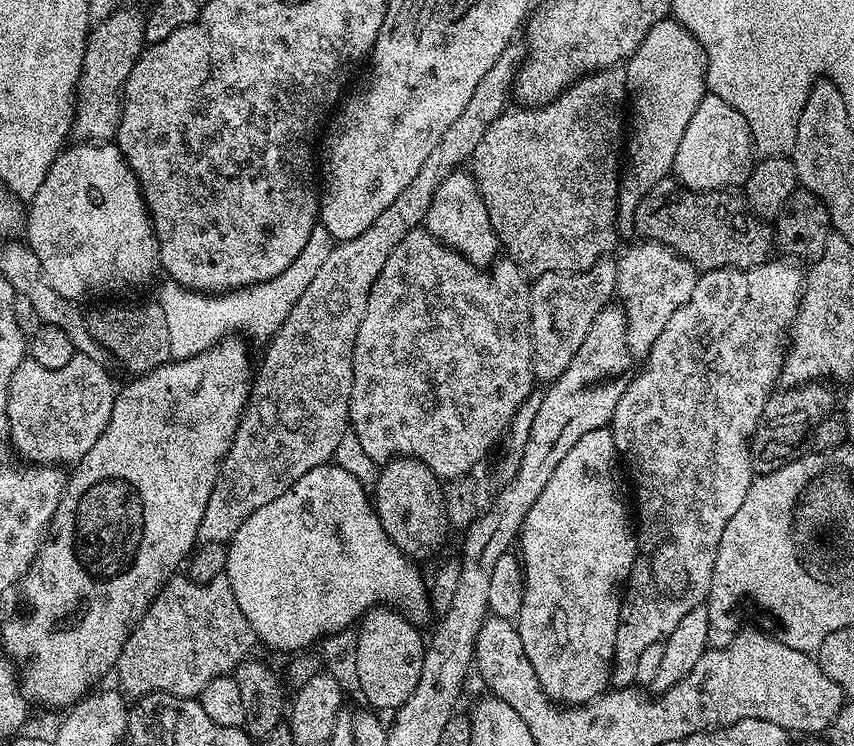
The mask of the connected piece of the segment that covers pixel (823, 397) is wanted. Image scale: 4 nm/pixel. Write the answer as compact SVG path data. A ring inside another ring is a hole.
M824 382L784 386L764 404L764 416L752 435L752 462L757 473L773 472L795 460L824 417L833 411L832 392Z

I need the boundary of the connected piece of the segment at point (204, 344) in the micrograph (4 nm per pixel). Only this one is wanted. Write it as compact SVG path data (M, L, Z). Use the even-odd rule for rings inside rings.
M316 223L310 234L310 242L272 280L264 280L260 284L253 284L250 288L237 288L234 292L209 294L207 292L191 292L189 288L165 279L159 285L160 296L158 302L162 306L162 314L166 314L166 331L170 334L170 357L172 360L185 360L202 354L208 348L215 348L231 332L245 332L261 342L267 341L282 326L282 322L290 314L294 302L302 298L306 286L314 282L314 274L326 263L333 246L333 239L324 227Z

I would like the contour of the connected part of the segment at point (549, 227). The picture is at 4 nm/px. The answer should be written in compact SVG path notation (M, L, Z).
M604 68L575 80L549 104L520 106L517 112L504 111L486 134L482 134L482 142L478 142L470 161L470 171L486 202L490 226L494 226L494 234L498 234L501 249L525 276L535 278L547 272L581 272L617 251L616 207L622 175L627 100L624 68Z

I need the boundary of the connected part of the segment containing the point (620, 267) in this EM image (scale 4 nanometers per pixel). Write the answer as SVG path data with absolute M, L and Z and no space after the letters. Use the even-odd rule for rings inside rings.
M635 242L624 253L619 253L616 260L616 296L626 314L628 327L628 345L633 357L647 357L654 342L658 342L658 334L666 322L694 294L698 269L686 258L682 258L674 250L661 244L651 242Z

